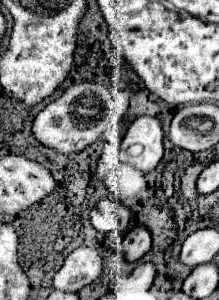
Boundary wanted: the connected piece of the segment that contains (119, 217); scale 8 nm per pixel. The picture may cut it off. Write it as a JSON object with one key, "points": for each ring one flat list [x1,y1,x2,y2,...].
{"points":[[111,197,99,199,91,211,91,223,101,233,125,231,129,227,129,219,131,219,129,207]]}

